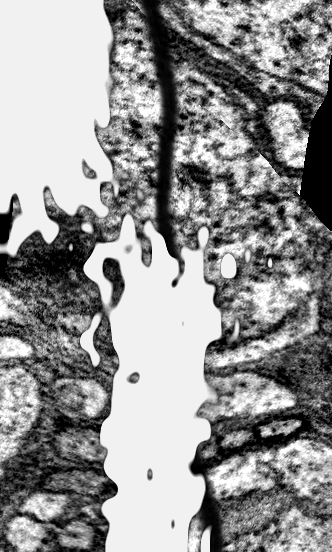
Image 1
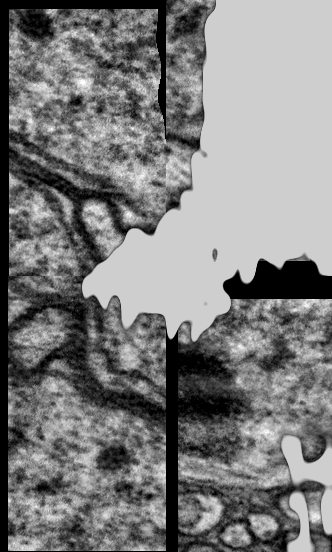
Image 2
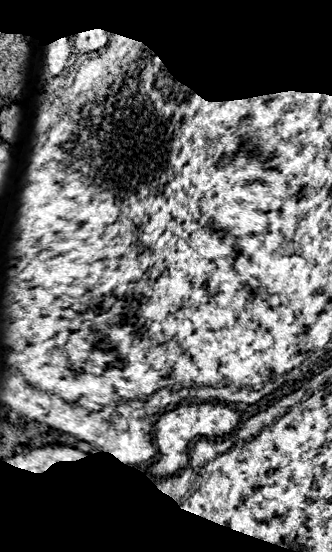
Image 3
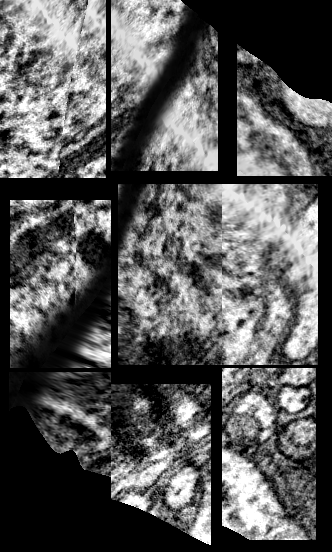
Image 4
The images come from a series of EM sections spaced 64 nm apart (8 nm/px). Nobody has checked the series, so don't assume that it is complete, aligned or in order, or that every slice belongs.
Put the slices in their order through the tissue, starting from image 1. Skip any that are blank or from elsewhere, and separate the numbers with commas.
1, 4, 2, 3

